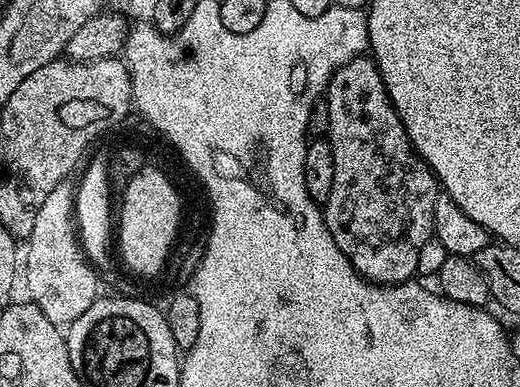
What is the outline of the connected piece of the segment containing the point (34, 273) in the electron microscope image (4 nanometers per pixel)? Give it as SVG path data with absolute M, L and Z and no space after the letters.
M66 182L55 186L39 214L35 214L35 226L31 226L28 241L28 259L26 284L30 291L29 300L51 318L58 326L74 324L95 301L99 299L97 277L93 264L85 257L85 252L78 239L77 222L74 219L74 193L72 183Z

